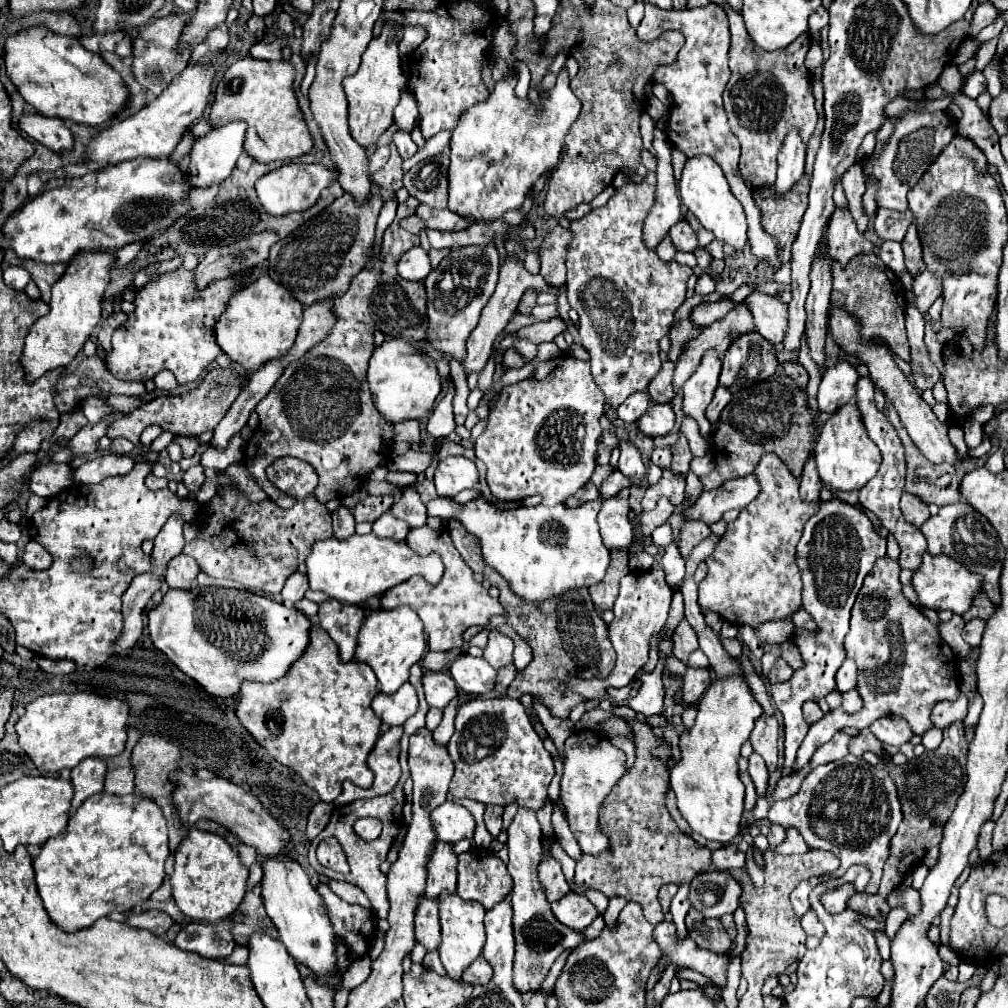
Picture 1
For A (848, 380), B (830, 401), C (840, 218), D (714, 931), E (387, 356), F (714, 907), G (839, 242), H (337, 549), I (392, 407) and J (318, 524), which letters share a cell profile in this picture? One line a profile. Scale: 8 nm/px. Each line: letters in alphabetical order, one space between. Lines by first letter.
A B
C G
D
E I
F
H
J

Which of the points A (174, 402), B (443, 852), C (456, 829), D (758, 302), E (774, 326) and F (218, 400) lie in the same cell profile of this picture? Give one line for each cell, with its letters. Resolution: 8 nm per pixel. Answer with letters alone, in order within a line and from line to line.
A F
B
C
D E

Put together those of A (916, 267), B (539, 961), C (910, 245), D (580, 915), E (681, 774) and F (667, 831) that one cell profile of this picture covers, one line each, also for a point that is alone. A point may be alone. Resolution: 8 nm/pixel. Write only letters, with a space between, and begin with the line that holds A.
A C
B
D
E
F

